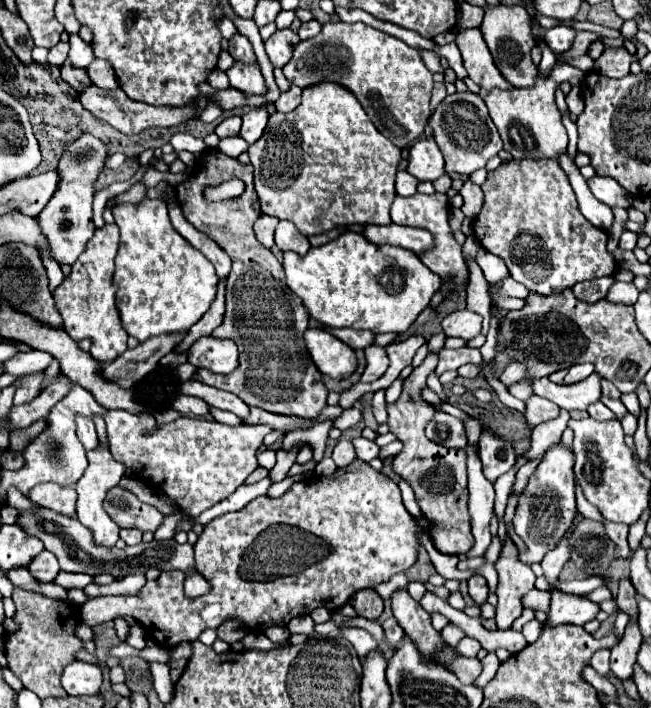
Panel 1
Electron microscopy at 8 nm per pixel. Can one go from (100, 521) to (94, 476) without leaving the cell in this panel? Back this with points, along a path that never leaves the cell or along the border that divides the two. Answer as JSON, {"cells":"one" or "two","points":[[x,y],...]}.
{"cells":"one","points":[[95,499]]}

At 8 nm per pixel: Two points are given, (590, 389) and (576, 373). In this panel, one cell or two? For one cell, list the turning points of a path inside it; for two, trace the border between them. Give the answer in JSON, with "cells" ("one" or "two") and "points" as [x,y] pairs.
{"cells":"two","points":[[549,377],[556,384],[570,385],[584,380],[584,378],[587,378],[595,371]]}

